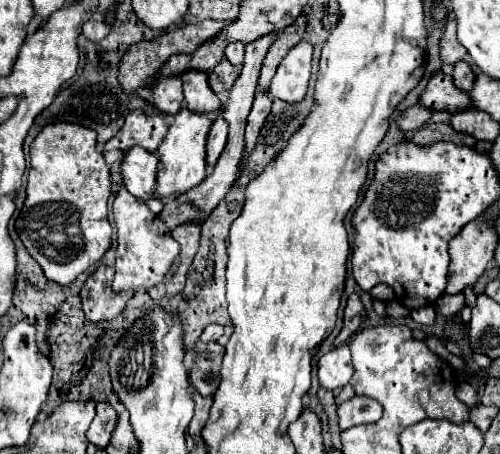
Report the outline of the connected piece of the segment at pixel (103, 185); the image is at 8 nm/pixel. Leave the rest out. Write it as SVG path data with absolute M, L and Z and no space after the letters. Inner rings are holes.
M54 122L38 132L30 146L28 196L16 218L16 230L48 280L70 284L110 248L110 186L110 170L104 156L96 150L94 130Z

